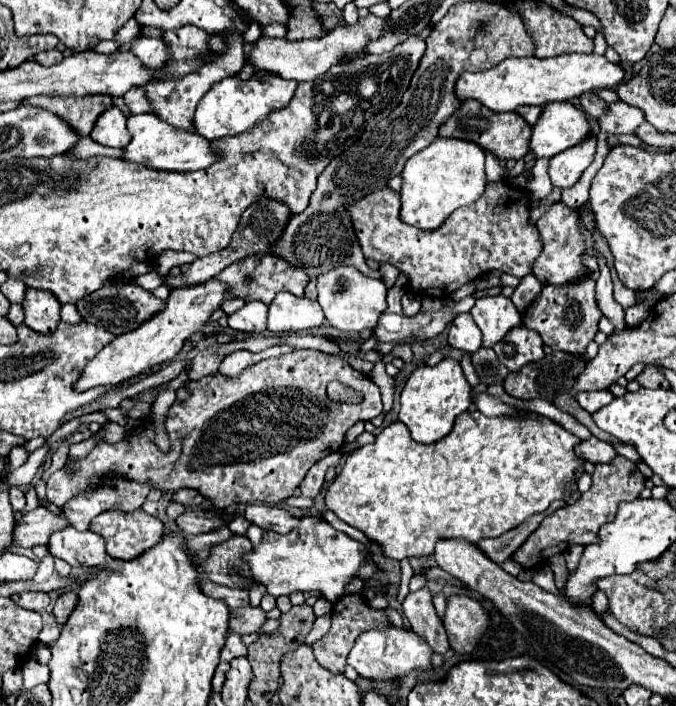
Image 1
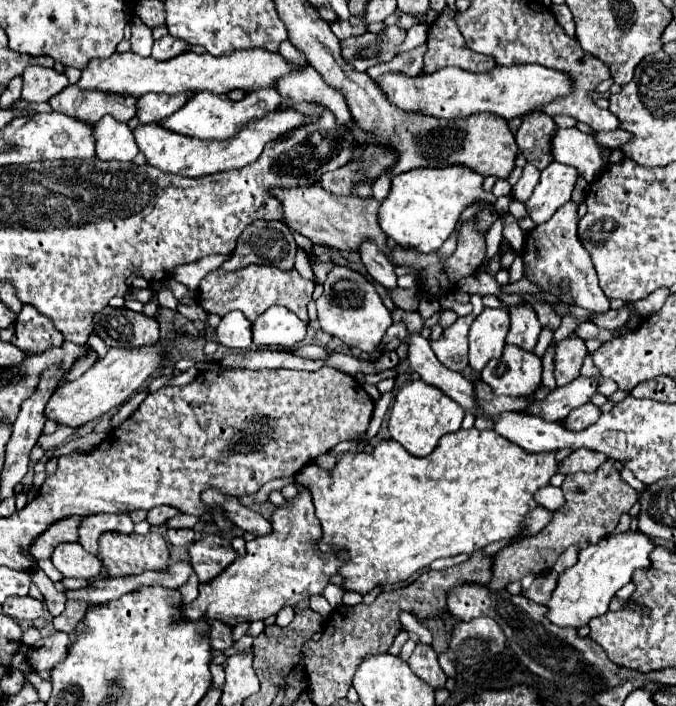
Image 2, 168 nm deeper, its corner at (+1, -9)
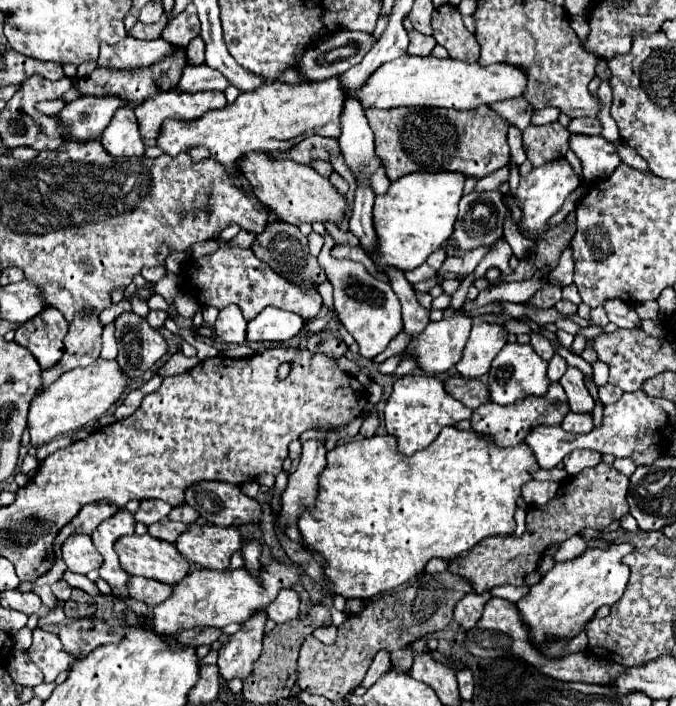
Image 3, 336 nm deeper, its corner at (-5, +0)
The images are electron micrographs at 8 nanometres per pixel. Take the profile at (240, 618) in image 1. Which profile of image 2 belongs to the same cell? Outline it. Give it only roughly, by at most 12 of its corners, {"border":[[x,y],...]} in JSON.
{"border":[[221,621],[209,625],[213,649],[229,649],[231,627]]}

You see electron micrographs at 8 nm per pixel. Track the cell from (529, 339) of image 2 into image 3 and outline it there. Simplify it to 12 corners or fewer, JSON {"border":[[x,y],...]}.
{"border":[[531,332],[531,346],[543,360],[555,354],[551,342]]}

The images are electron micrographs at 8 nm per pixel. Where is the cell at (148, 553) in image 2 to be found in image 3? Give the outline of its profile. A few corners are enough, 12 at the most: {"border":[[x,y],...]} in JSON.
{"border":[[151,534],[121,536],[115,552],[133,576],[177,584],[189,562]]}

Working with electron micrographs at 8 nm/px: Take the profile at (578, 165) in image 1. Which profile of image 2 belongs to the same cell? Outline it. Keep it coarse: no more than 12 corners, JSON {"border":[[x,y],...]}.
{"border":[[553,161],[541,171],[527,217],[541,225],[571,199],[577,169]]}

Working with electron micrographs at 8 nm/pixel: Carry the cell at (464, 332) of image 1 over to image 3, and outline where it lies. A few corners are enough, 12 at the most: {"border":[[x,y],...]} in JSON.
{"border":[[471,320],[429,322],[409,344],[427,374],[461,360]]}

